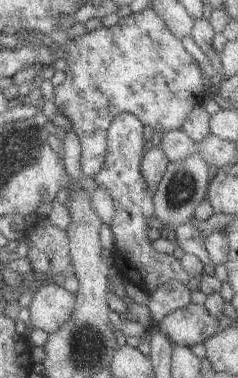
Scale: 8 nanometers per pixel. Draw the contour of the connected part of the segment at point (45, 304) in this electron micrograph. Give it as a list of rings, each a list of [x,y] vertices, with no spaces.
[[[55,282],[41,285],[34,292],[30,311],[31,324],[46,333],[54,332],[74,310],[74,295]]]

